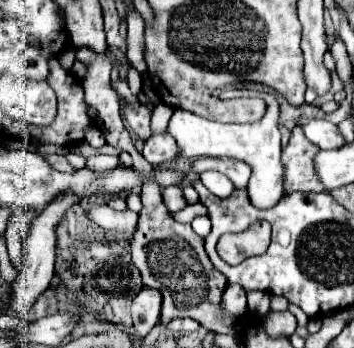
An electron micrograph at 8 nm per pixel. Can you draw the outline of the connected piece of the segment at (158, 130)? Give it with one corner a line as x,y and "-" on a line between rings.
159,102
152,112
151,130
152,135
157,135
165,132
169,119
173,113
173,109
163,102

